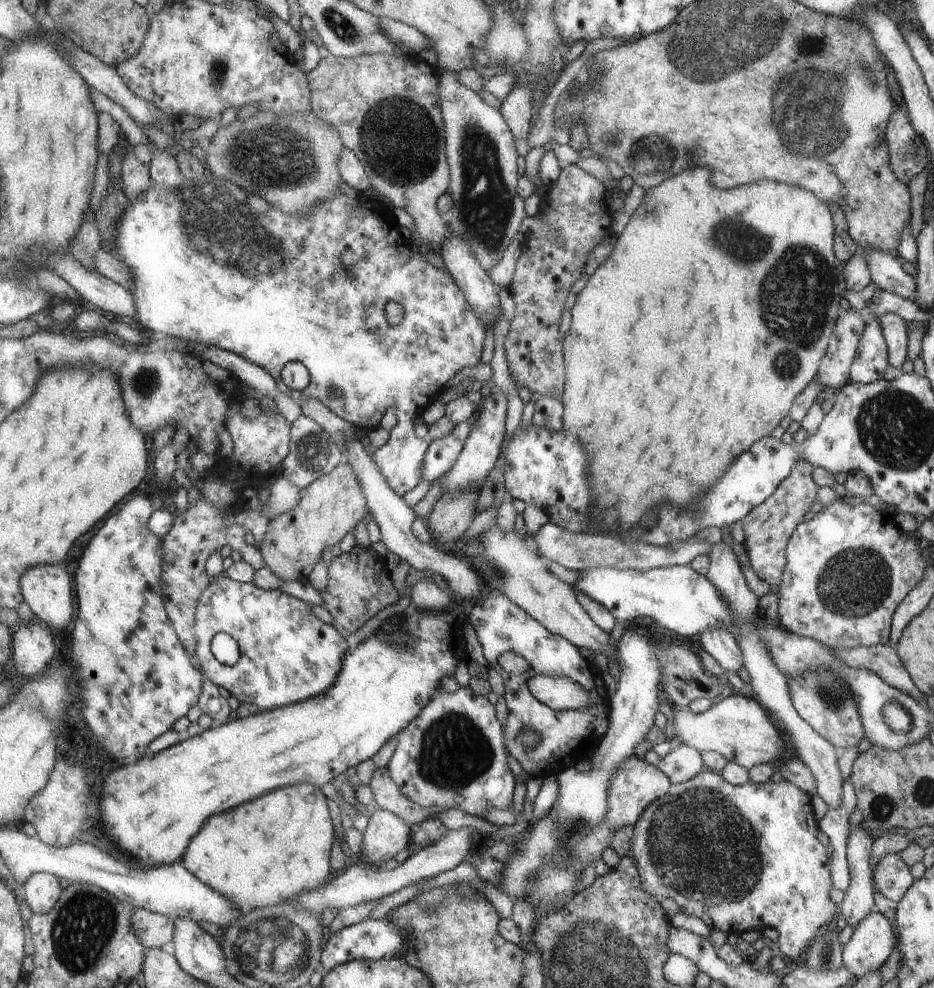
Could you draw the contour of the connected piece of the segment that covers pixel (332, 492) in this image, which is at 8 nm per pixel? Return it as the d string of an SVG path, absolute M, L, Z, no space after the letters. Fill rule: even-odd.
M343 462L335 466L329 474L323 474L321 480L315 480L309 488L305 488L297 508L271 520L269 532L265 536L265 542L259 544L259 550L265 558L265 564L279 580L307 584L327 544L341 544L341 540L351 530L355 530L355 526L363 522L367 514L371 514L371 510L363 486L357 480L353 468L347 462Z

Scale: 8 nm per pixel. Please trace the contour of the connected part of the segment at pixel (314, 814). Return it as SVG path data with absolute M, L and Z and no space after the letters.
M293 784L271 790L265 796L255 798L253 804L247 802L239 808L229 808L227 812L211 816L203 832L191 840L183 862L199 880L249 908L257 910L277 906L281 900L287 900L305 888L319 888L327 882L331 874L333 848L337 844L329 802L331 800L327 800L317 784Z

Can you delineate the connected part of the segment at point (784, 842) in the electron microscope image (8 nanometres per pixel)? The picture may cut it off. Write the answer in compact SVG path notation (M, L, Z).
M705 772L671 784L667 796L647 804L639 822L629 830L631 850L641 886L653 898L671 898L679 912L699 918L709 930L721 930L727 936L745 934L747 930L763 930L779 938L781 956L791 960L807 952L807 942L817 934L819 926L835 920L835 904L827 892L831 888L825 848L815 838L815 814L807 794L787 782L731 786L721 774Z

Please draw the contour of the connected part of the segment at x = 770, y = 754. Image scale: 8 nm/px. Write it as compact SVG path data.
M729 692L721 702L713 702L709 710L699 714L689 708L675 706L673 718L669 720L669 732L673 732L681 746L689 746L699 754L717 752L725 756L727 762L735 762L747 770L755 768L755 764L775 764L773 758L779 760L779 752L785 750L785 744L781 744L767 712L759 706L759 702L743 698L741 692Z

